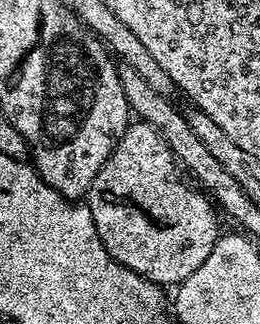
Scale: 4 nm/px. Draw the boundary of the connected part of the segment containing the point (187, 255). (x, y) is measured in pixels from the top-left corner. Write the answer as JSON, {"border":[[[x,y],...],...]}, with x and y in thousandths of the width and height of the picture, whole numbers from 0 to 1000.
{"border":[[[515,373],[485,395],[477,423],[446,448],[323,608],[354,657],[369,719],[385,719],[385,744],[400,769],[415,769],[423,790],[508,843],[638,892],[738,855],[738,843],[754,843],[754,830],[769,830],[769,818],[800,806],[800,781],[815,781],[846,722],[846,664],[827,630],[758,574],[727,577],[685,543],[685,528],[692,531],[688,497],[669,488],[662,460],[646,460],[631,423],[615,423],[615,410],[585,398],[585,386]]]}

